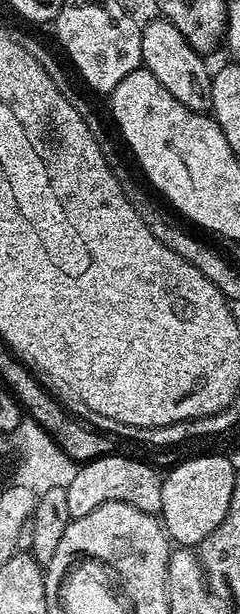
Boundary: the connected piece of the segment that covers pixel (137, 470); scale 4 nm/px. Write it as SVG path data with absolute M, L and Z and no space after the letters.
M111 452L104 458L79 465L72 484L66 487L68 512L71 519L76 519L80 516L88 516L88 512L100 508L100 504L127 502L140 508L140 512L145 514L161 515L162 479L163 475L157 474L148 463L137 462L134 458L125 458L122 454Z

